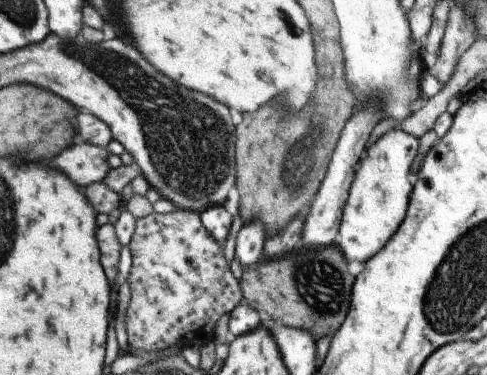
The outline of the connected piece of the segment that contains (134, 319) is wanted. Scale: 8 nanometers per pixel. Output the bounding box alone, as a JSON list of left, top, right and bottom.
[124,209,243,353]

